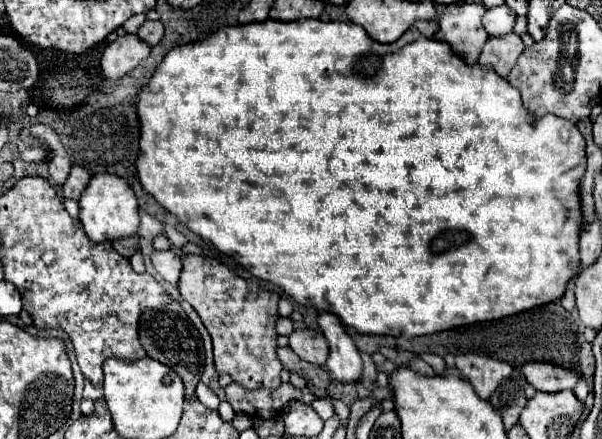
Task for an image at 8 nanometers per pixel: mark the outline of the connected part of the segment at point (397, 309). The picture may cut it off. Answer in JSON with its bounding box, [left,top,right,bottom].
[137,19,585,337]

